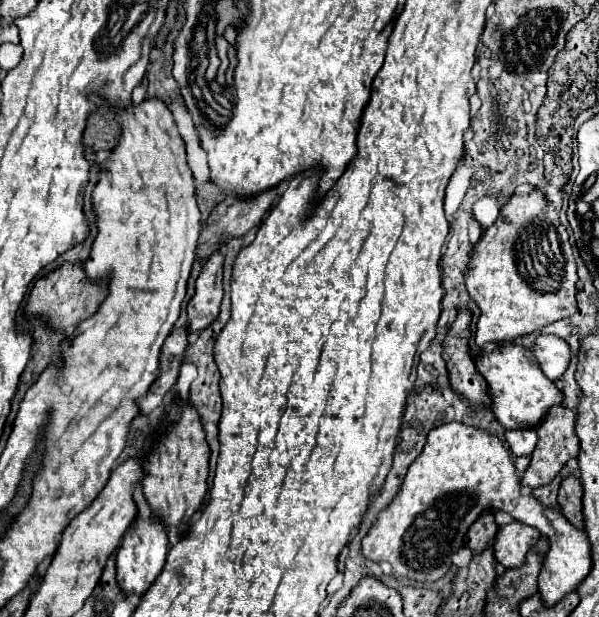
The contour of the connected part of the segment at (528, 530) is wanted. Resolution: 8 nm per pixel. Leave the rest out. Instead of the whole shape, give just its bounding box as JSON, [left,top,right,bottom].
[492,521,540,569]

